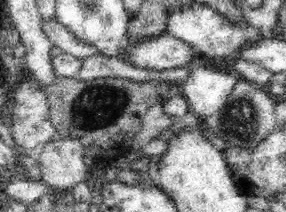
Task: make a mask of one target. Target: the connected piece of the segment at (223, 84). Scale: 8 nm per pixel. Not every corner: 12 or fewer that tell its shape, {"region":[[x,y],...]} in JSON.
{"region":[[196,67],[180,83],[188,112],[203,120],[227,104],[236,76]]}

